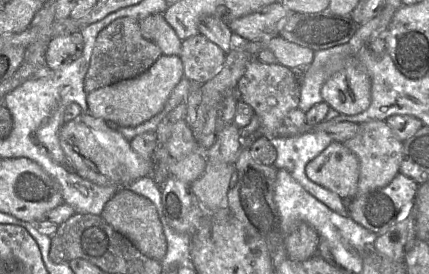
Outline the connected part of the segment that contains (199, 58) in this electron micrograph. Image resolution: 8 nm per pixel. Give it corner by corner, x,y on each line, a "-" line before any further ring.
198,34
182,41
179,57
185,78
192,84
202,85
220,72
226,53
205,36

